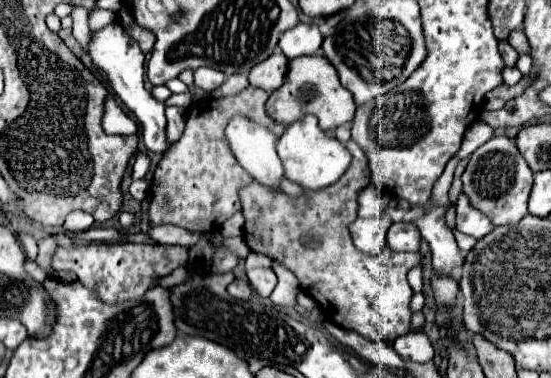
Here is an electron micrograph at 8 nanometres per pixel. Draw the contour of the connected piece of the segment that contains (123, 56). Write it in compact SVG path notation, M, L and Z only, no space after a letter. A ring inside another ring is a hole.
M113 22L101 30L91 32L91 40L87 46L87 54L91 58L91 62L101 68L111 84L111 88L115 90L115 94L125 102L125 106L135 112L135 116L139 118L141 126L143 126L143 142L147 146L149 152L165 152L167 150L167 140L165 140L165 102L153 98L153 94L149 90L145 90L143 86L143 64L145 64L145 54L141 52L139 44L123 32L123 28Z

